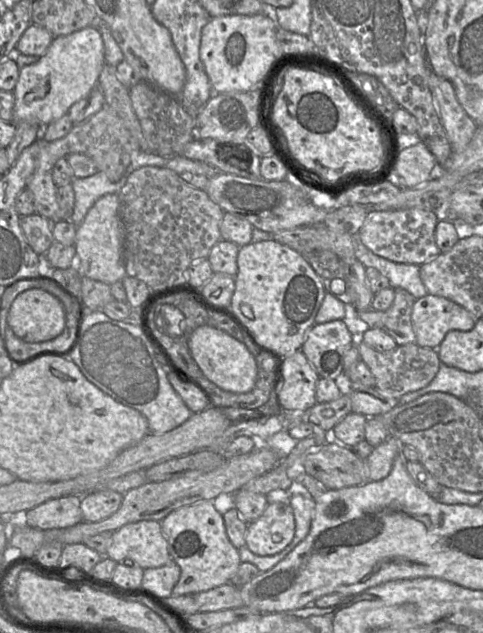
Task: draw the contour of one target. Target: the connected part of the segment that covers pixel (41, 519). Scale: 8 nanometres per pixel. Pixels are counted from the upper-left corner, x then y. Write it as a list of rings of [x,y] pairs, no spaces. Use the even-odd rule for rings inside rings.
[[[81,495],[46,501],[25,513],[25,524],[40,530],[74,526],[83,521],[80,503]]]

